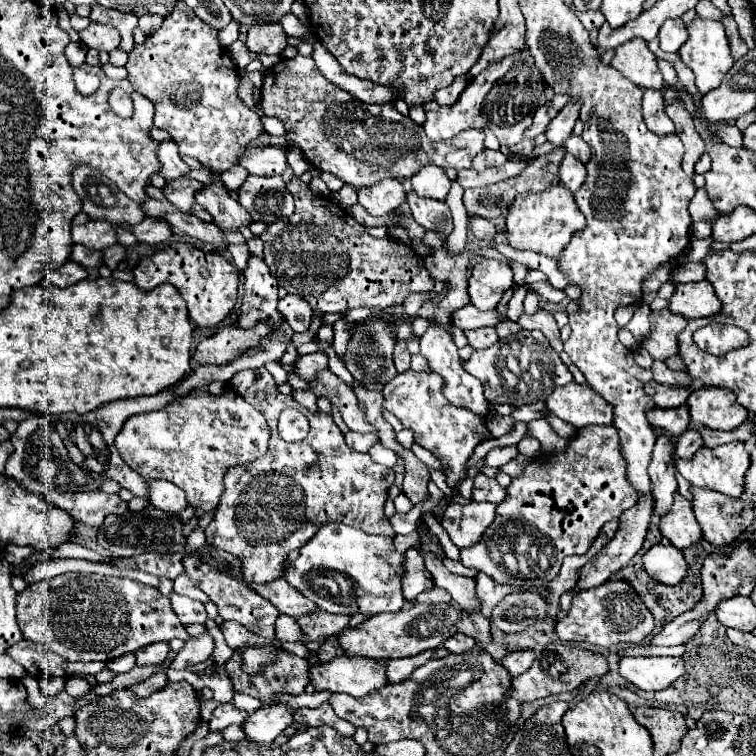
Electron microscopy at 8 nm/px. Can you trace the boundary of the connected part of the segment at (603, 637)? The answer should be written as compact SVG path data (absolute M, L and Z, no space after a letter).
M614 577L600 587L582 591L572 599L572 607L564 619L556 625L556 635L562 641L590 643L598 647L612 647L618 643L642 643L654 629L654 617L642 603L640 595L626 579Z

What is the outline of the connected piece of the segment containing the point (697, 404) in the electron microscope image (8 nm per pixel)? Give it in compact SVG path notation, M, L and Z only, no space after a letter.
M702 387L690 393L688 409L694 423L708 429L734 431L748 419L748 411L730 395L718 387Z

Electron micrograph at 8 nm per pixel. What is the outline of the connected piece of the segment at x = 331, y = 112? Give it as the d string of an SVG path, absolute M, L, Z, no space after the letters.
M302 55L282 59L266 69L262 111L284 123L288 139L302 149L310 165L356 187L378 183L378 179L386 177L406 179L416 175L424 165L468 169L472 165L466 163L472 163L484 149L484 131L478 129L462 131L462 135L444 143L430 141L424 129L414 125L410 117L398 113L394 105L366 105L354 99L350 93L330 83L318 67L314 67L314 59Z

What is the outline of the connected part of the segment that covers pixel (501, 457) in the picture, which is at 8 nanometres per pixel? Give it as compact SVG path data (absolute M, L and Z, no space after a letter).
M510 445L510 447L496 447L496 449L492 449L492 451L484 457L484 465L488 465L488 467L500 467L500 465L508 463L510 459L514 459L516 455L518 455L516 445Z

